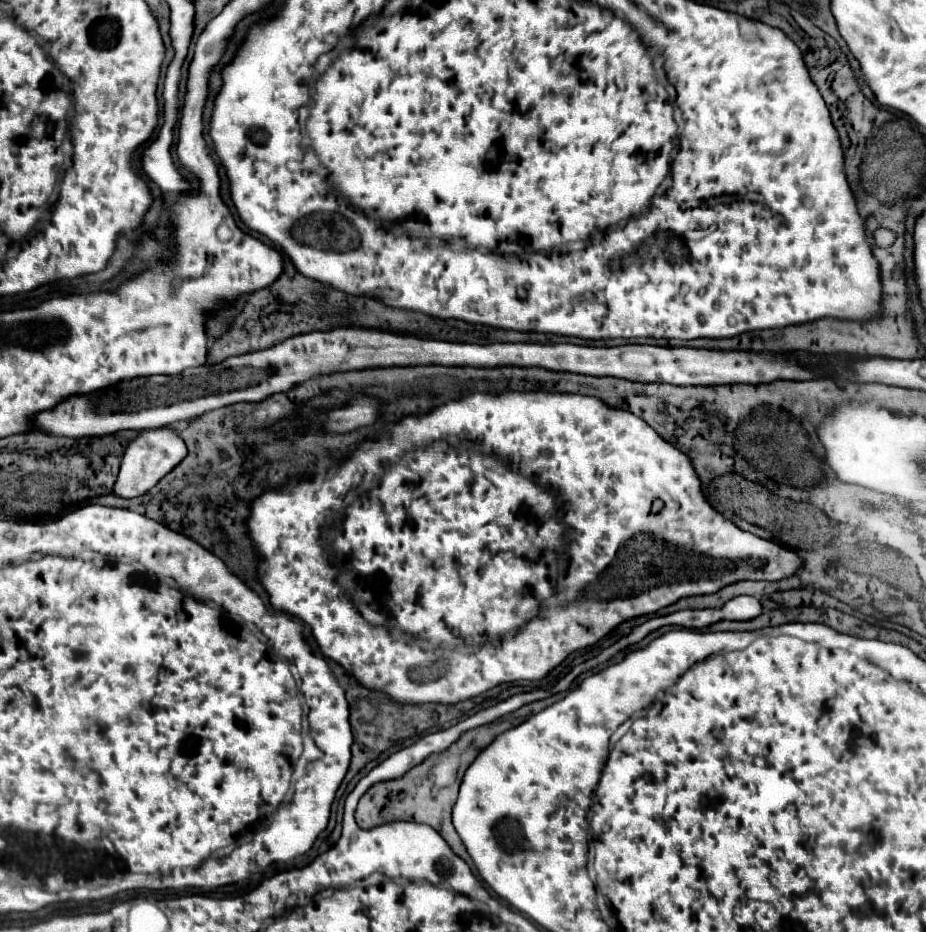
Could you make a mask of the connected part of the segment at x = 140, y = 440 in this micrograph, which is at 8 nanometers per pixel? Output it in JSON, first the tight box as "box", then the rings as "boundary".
{"box":[113,427,187,499],"boundary":[[[169,427],[165,429],[157,429],[157,431],[141,431],[127,447],[121,459],[121,471],[115,483],[113,493],[117,497],[123,499],[131,499],[131,497],[139,497],[145,495],[151,487],[155,487],[177,463],[181,463],[181,459],[185,459],[187,455],[187,447],[185,441],[181,439],[181,435]]]}

